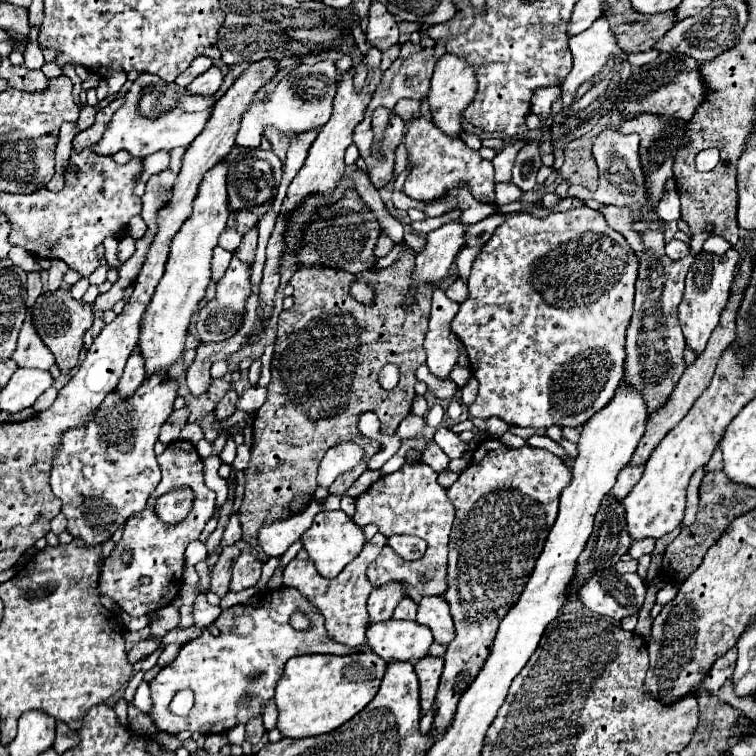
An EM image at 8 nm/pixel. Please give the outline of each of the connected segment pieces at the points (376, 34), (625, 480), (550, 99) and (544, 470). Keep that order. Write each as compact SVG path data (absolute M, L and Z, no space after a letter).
M373 2L369 8L369 24L367 24L367 42L381 52L399 42L399 28L395 18L381 2Z
M627 464L619 472L619 478L617 478L617 482L615 482L613 490L611 490L613 496L619 498L619 500L623 500L629 494L629 490L635 486L635 482L639 480L641 474L643 474L643 466L631 466L631 464Z
M547 86L539 88L533 94L533 108L531 112L539 116L541 121L545 120L551 113L551 104L561 98L561 88L559 86Z
M485 440L479 446L483 450L483 458L471 462L457 478L453 486L447 488L447 496L453 502L457 514L449 540L449 560L447 560L447 590L443 598L451 606L451 616L455 622L455 638L447 646L445 652L445 668L441 674L441 684L437 690L437 716L433 722L433 736L443 734L453 720L455 708L463 692L477 678L487 654L491 654L491 642L495 640L495 630L503 620L503 614L515 604L515 598L523 592L527 578L535 566L535 558L539 558L539 550L543 550L543 542L557 518L559 494L571 482L571 472L561 458L551 454L545 448L521 446L507 448L497 440Z

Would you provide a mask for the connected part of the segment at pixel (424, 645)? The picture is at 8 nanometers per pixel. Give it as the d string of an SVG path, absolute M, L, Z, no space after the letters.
M387 620L371 624L367 646L385 662L417 662L429 654L433 634L427 626L409 620Z

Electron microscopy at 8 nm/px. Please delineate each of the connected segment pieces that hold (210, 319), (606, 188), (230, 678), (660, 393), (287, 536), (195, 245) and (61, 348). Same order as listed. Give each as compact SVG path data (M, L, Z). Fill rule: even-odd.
M233 258L231 264L229 264L229 268L227 268L227 272L217 282L217 294L215 294L215 298L211 302L207 302L199 310L199 316L197 316L197 334L199 334L201 342L221 342L221 340L233 336L239 330L239 326L243 322L243 304L245 304L245 298L251 292L249 276L251 276L249 264Z
M613 110L605 130L593 142L593 156L599 166L599 188L593 192L593 198L613 206L637 206L645 196L645 178L639 164L639 136L619 132L617 126L621 126L623 122L623 114L619 114L619 110Z
M281 586L281 588L275 588L275 592L265 592L261 602L263 604L259 608L235 604L235 606L223 610L221 616L213 622L215 628L219 630L219 634L213 634L209 628L205 628L199 638L183 644L179 656L171 664L161 668L161 672L149 682L151 698L153 698L151 718L161 732L175 734L181 730L189 730L189 732L201 732L201 734L221 734L237 724L247 724L251 718L261 718L263 706L273 698L275 686L277 686L277 682L283 674L283 666L289 658L301 656L301 654L351 654L355 650L361 650L361 648L349 648L349 646L343 646L343 644L331 640L325 632L323 616L295 588ZM295 610L303 610L309 616L311 626L307 630L295 630L291 626L291 614ZM185 688L193 690L195 706L191 708L191 712L187 716L175 716L169 712L169 702L179 690L185 690ZM247 692L255 694L255 704L251 708L237 708L239 698Z
M645 232L643 234L645 256L639 264L639 278L635 282L635 310L631 324L627 328L627 362L625 362L625 380L633 384L647 400L649 412L659 410L663 402L671 396L677 380L685 370L683 350L685 338L677 320L677 306L683 298L685 274L696 254L687 255L679 262L667 258L663 232Z
M329 494L325 500L313 500L303 512L295 514L295 518L287 518L287 522L267 522L263 530L257 534L257 542L267 556L281 556L285 550L301 538L301 534L311 526L317 512L323 510L339 510L339 496Z
M225 162L215 166L211 170L211 174L205 174L205 178L199 186L199 194L193 202L193 212L173 238L165 274L163 274L159 286L155 288L155 294L143 314L141 332L139 332L139 350L145 360L145 376L147 378L153 374L167 378L171 364L183 354L191 316L197 312L199 302L205 298L205 288L211 280L211 254L213 254L213 248L217 246L219 234L227 226L227 218L229 218L225 176L227 176Z
M55 290L55 292L45 292L43 296L37 298L35 306L31 306L31 316L33 316L33 326L45 346L53 352L57 366L61 372L69 372L71 368L77 366L79 362L79 352L83 348L83 332L91 326L93 322L93 312L91 306L85 304L83 300L75 300L69 290Z

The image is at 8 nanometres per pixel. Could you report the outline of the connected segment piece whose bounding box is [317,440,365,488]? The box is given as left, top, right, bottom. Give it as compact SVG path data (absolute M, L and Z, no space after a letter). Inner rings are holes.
M353 440L339 442L339 444L331 446L319 464L317 484L329 488L339 474L355 468L363 460L363 456L365 456L363 446Z

